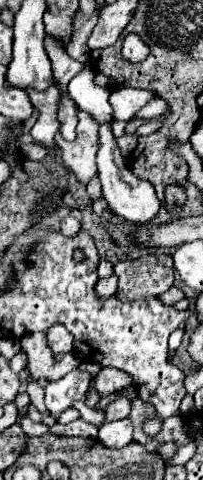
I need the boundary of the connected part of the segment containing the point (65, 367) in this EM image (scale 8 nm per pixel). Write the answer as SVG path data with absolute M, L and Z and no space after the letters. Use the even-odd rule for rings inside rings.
M34 332L22 338L22 348L28 354L28 370L30 370L30 384L28 394L32 404L42 414L42 424L52 426L56 418L52 418L44 406L44 390L38 386L38 378L46 377L58 380L66 375L72 368L78 368L82 360L76 354L66 354L60 362L54 360L54 354L46 342L46 332Z

